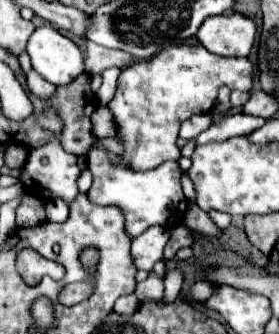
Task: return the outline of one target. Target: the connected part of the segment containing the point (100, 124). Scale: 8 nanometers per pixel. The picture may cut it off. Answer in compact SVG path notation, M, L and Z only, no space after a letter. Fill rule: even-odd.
M97 106L95 112L91 114L91 124L93 124L93 134L103 138L103 136L115 136L115 124L113 116L107 106Z

